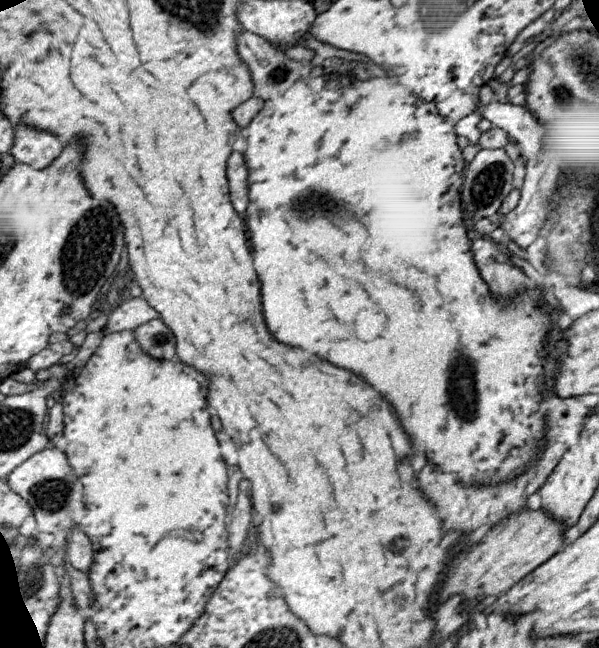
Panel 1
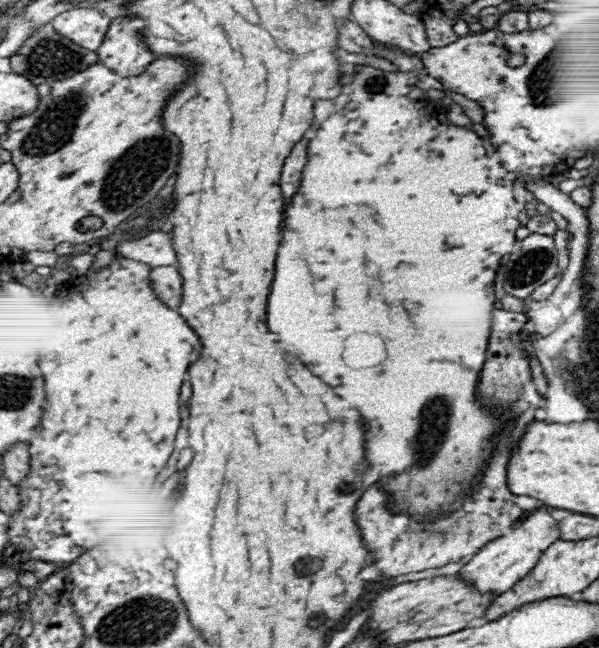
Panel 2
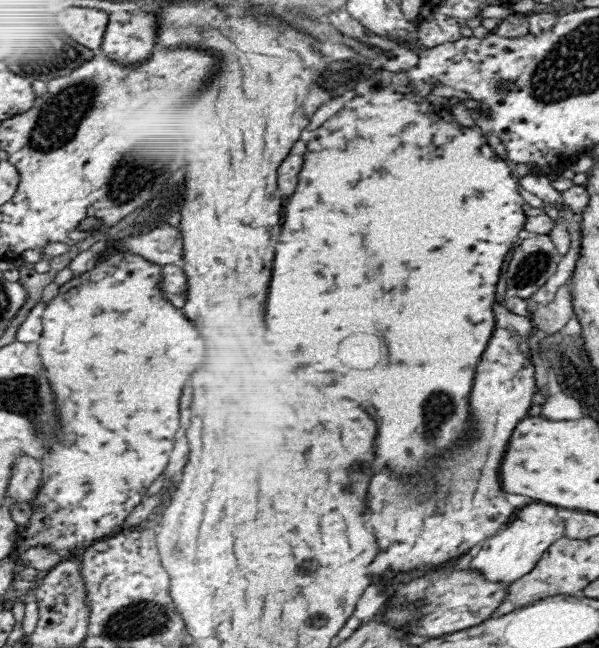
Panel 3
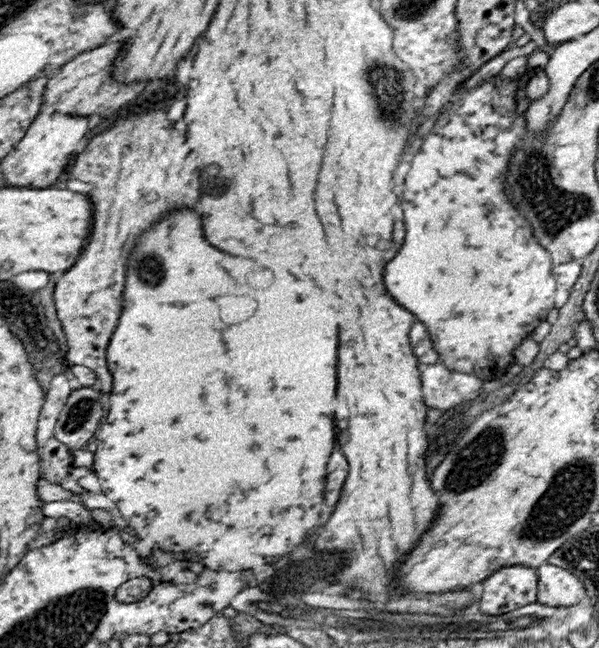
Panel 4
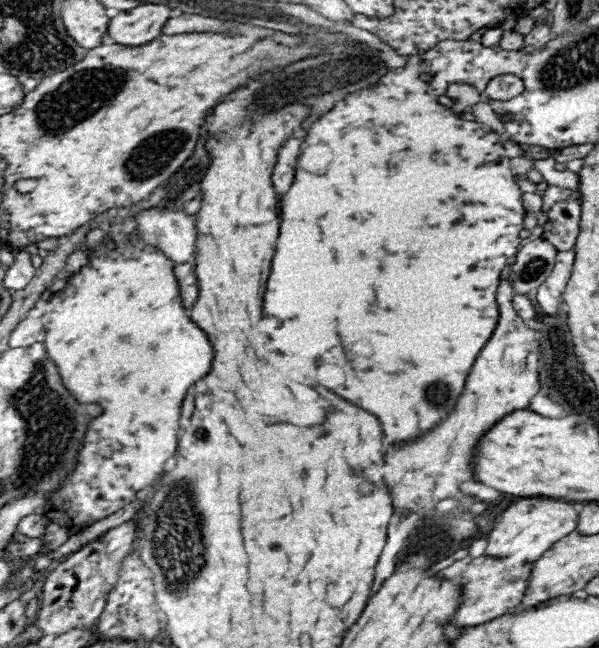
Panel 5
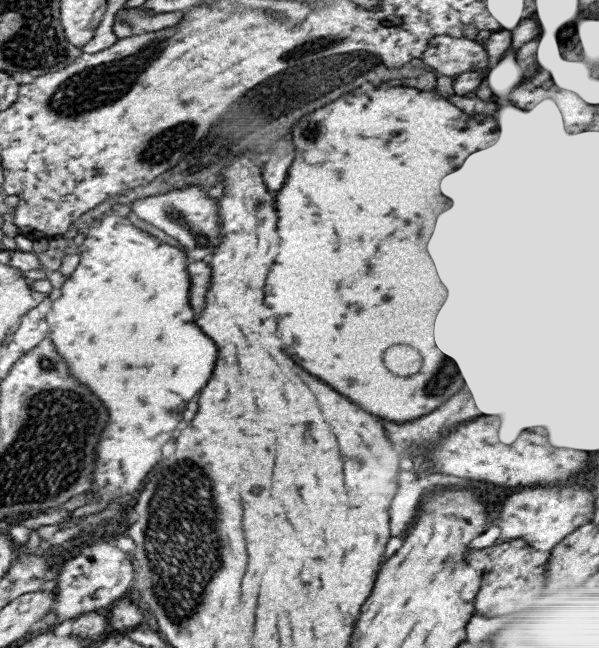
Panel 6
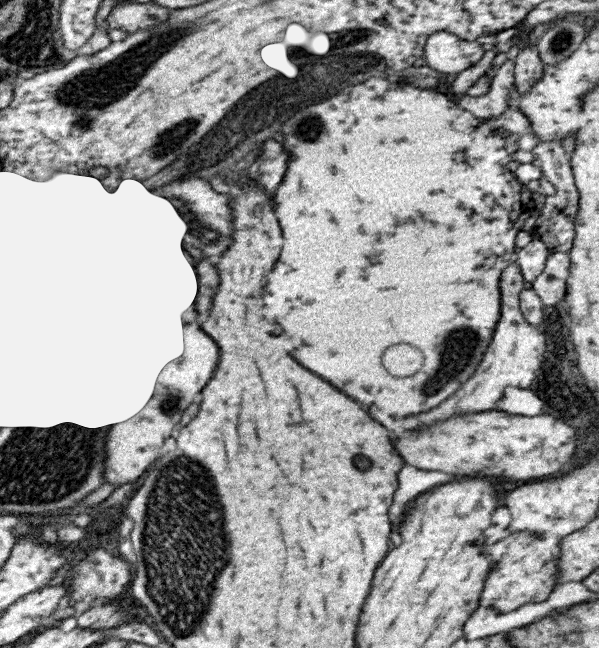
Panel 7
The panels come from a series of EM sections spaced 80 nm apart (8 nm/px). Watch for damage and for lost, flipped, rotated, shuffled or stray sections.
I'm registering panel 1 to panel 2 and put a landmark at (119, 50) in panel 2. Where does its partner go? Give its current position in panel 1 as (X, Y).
(29, 139)

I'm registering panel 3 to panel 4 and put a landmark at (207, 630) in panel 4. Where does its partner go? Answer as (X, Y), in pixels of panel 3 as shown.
(438, 36)

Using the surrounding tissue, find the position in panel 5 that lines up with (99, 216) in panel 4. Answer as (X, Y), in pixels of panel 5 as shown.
(481, 462)

